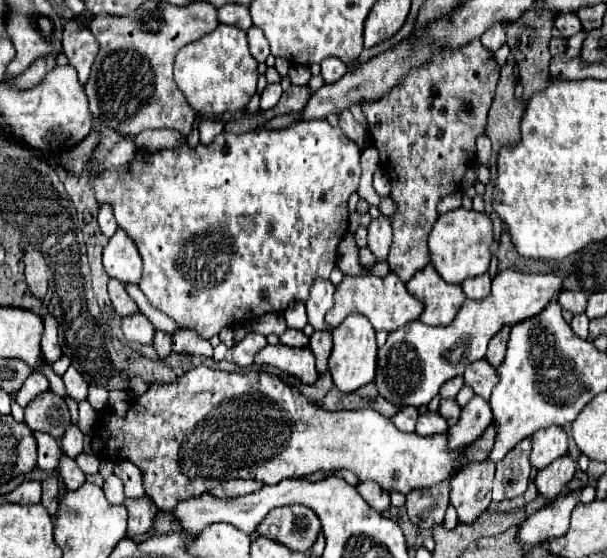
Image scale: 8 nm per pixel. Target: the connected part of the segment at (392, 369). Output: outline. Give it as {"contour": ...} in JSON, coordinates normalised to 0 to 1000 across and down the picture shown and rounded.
{"contour":[[[850,486],[820,489],[811,500],[811,525],[791,539],[768,536],[768,543],[758,550],[758,561],[751,565],[751,575],[745,575],[745,582],[705,586],[692,575],[679,575],[659,590],[646,593],[639,600],[636,615],[623,625],[623,658],[619,658],[619,679],[616,679],[623,701],[646,701],[649,711],[639,711],[639,719],[646,726],[652,726],[656,733],[672,729],[672,726],[692,729],[695,722],[708,722],[712,711],[722,708],[725,694],[738,679],[761,672],[774,651],[781,651],[801,636],[801,622],[804,622],[804,611],[811,608],[811,600],[817,600],[830,582],[847,582],[853,575],[880,568],[909,536],[916,536],[919,525],[923,525],[923,500],[913,493],[863,493],[863,489],[850,489]]]}

